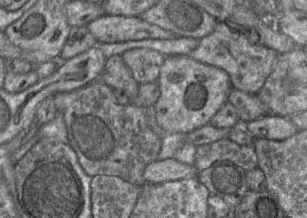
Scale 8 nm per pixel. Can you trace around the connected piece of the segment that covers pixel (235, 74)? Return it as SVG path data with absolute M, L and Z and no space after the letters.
M217 21L212 33L199 40L198 46L188 56L204 64L226 71L232 87L248 94L257 95L278 57L278 53L264 45L252 43L241 31Z

